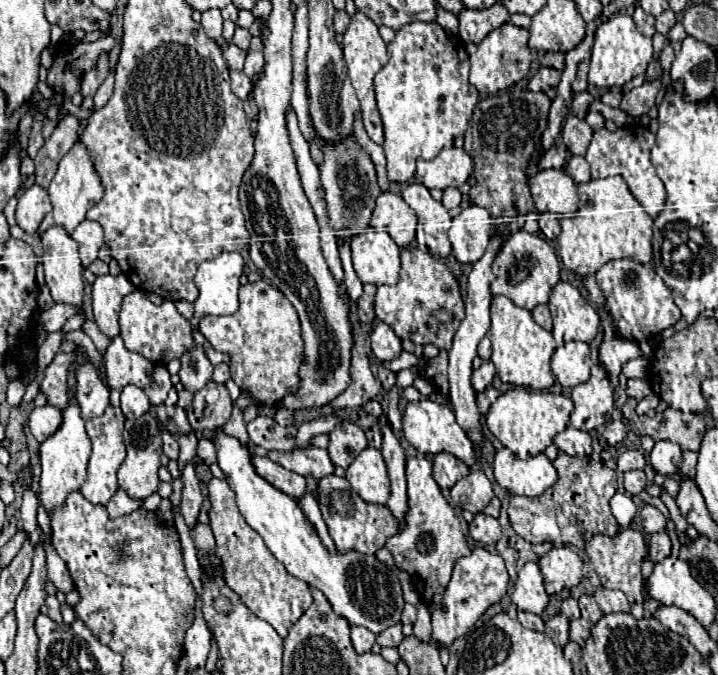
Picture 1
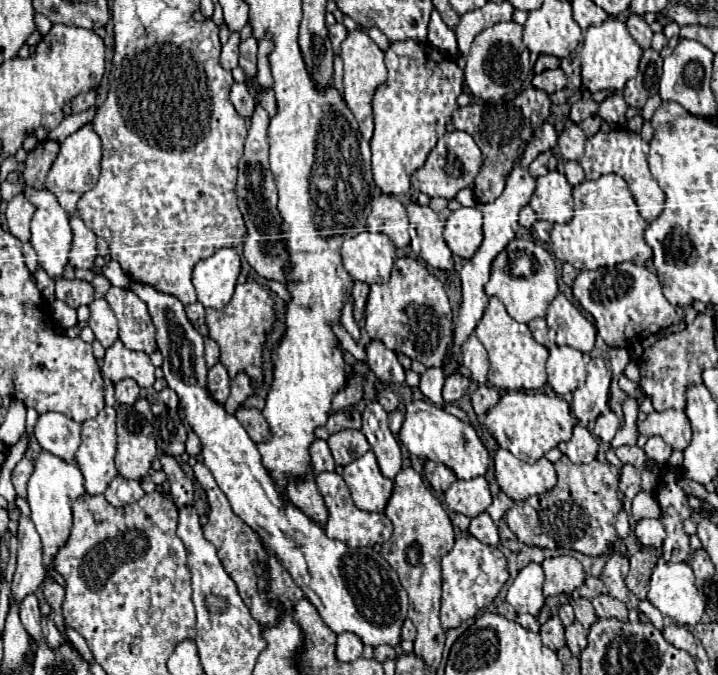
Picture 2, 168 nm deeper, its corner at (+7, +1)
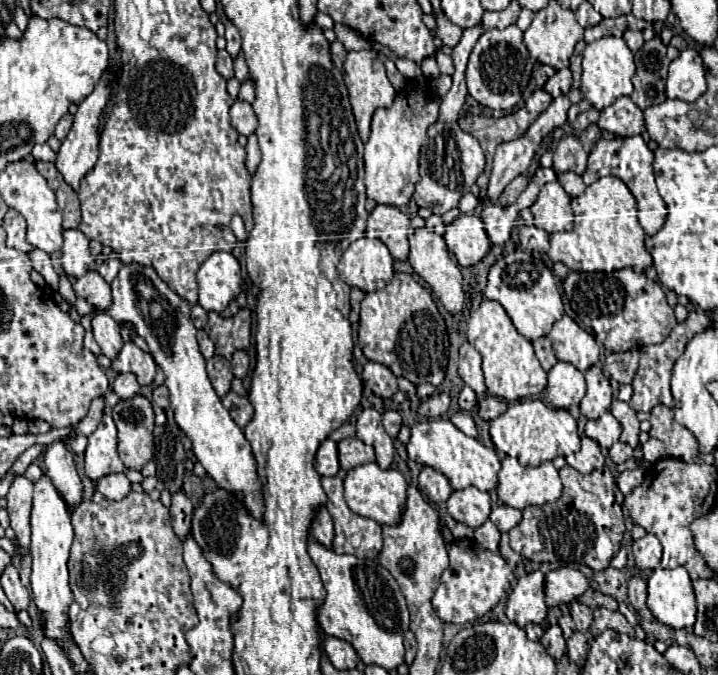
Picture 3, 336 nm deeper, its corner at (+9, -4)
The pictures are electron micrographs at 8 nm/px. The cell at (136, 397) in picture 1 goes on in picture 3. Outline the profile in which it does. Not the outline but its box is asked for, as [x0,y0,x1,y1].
[112,374,140,400]

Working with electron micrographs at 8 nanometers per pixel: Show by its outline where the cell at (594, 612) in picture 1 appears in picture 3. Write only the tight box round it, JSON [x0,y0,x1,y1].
[570,600,592,632]

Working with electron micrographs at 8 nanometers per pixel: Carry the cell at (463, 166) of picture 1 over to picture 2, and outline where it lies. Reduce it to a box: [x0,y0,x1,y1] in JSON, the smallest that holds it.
[412,131,482,199]

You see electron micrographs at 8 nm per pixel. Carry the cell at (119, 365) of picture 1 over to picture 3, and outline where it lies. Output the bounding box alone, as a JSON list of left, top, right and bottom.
[110,342,156,386]

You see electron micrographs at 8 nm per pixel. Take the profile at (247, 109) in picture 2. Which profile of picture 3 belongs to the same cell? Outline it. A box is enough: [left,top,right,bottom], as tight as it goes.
[230,100,258,136]

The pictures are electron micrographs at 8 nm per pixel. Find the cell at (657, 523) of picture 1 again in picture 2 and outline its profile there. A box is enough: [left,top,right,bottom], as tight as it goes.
[634,519,664,549]

